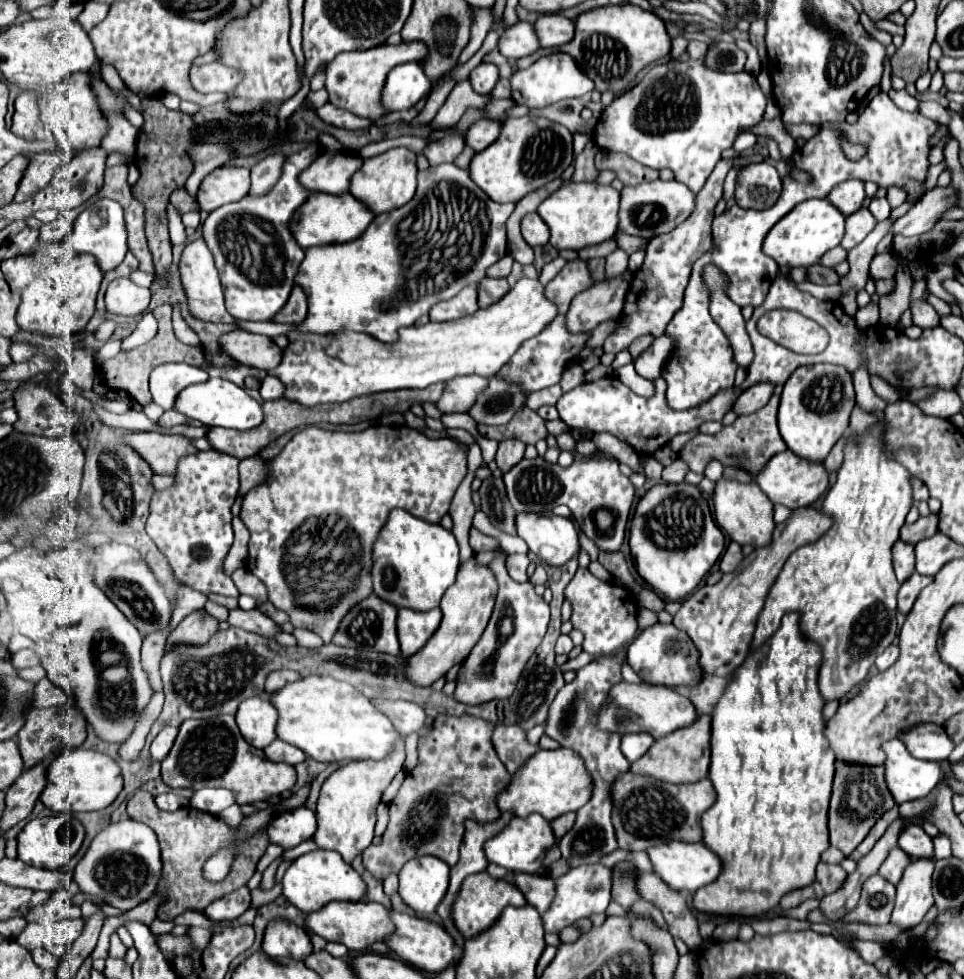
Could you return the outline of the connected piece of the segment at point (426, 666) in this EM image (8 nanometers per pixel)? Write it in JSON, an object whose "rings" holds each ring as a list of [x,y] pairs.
{"rings":[[[470,559],[460,567],[456,583],[444,593],[440,603],[440,609],[442,609],[440,629],[436,629],[436,633],[432,635],[432,641],[428,641],[428,645],[424,645],[420,653],[414,653],[412,657],[406,659],[404,677],[408,677],[412,685],[430,687],[434,681],[444,677],[454,665],[462,663],[468,657],[468,653],[472,651],[472,647],[476,645],[476,641],[480,639],[482,631],[488,625],[496,591],[498,591],[496,577],[486,565],[476,565],[476,561]]]}

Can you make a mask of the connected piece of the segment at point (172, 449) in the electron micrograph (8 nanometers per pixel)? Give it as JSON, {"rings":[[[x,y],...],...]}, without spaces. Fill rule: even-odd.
{"rings":[[[156,431],[132,433],[126,443],[134,447],[158,475],[176,475],[176,461],[198,449],[184,435],[164,435]]]}

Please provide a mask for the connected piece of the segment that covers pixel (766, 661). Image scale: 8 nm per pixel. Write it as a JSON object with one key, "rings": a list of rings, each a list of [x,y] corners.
{"rings":[[[788,613],[782,619],[780,629],[762,645],[762,649],[754,651],[752,655],[748,655],[748,659],[744,661],[744,665],[740,665],[734,671],[734,679],[726,685],[724,695],[720,697],[720,701],[714,707],[712,713],[712,763],[710,763],[710,781],[714,783],[714,789],[718,793],[716,803],[702,815],[702,843],[708,845],[708,849],[712,849],[724,869],[720,871],[720,877],[716,881],[712,881],[712,885],[704,885],[700,887],[700,891],[694,893],[692,905],[694,909],[708,913],[708,915],[740,915],[740,917],[760,917],[770,913],[774,907],[778,907],[780,897],[784,893],[790,893],[792,889],[800,889],[804,885],[810,885],[816,877],[816,865],[820,861],[820,853],[824,853],[830,845],[828,841],[828,801],[830,801],[830,793],[832,793],[832,779],[834,779],[834,753],[828,747],[828,739],[824,737],[824,719],[822,719],[822,707],[824,707],[824,699],[818,691],[818,669],[820,669],[820,647],[812,641],[806,641],[804,635],[800,633],[798,627],[798,615],[796,613]]]}

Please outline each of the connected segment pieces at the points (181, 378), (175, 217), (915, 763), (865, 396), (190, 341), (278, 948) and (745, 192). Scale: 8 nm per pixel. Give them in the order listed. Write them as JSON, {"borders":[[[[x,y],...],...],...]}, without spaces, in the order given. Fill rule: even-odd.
{"borders":[[[[164,363],[150,373],[150,393],[152,401],[162,409],[172,409],[176,395],[194,383],[204,383],[208,373],[200,367],[190,367],[184,363]]],[[[168,203],[168,227],[170,227],[172,245],[178,245],[178,243],[186,241],[186,233],[184,233],[184,225],[182,225],[180,213],[172,203]]],[[[886,741],[884,753],[886,785],[898,805],[926,797],[938,785],[942,777],[940,765],[912,757],[902,741]]],[[[858,369],[856,371],[856,379],[854,379],[854,393],[856,393],[856,405],[860,409],[864,409],[866,413],[876,413],[876,411],[884,411],[886,403],[872,391],[866,369]]],[[[177,305],[173,306],[172,325],[176,337],[183,343],[188,345],[199,345],[200,340],[196,333],[188,327],[181,316],[180,308]]],[[[272,919],[264,931],[262,949],[268,957],[292,957],[302,961],[312,953],[308,933],[288,919]]],[[[766,161],[746,165],[736,177],[734,199],[744,209],[768,209],[776,203],[782,189],[778,171]]]]}

